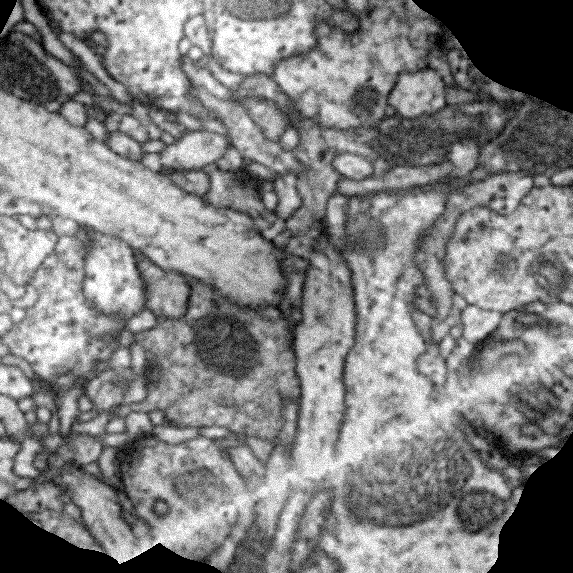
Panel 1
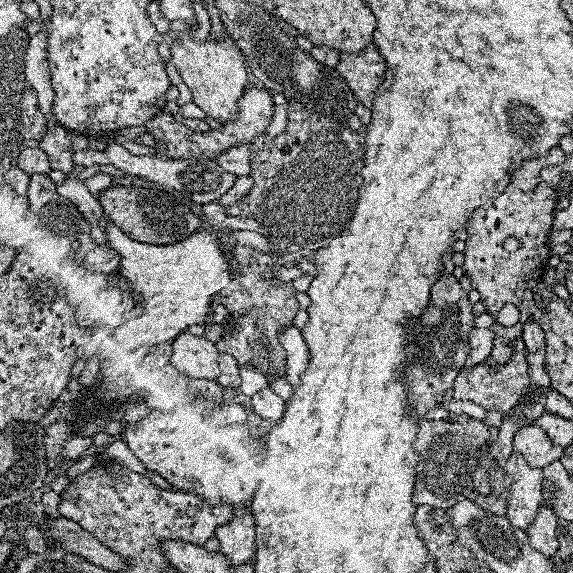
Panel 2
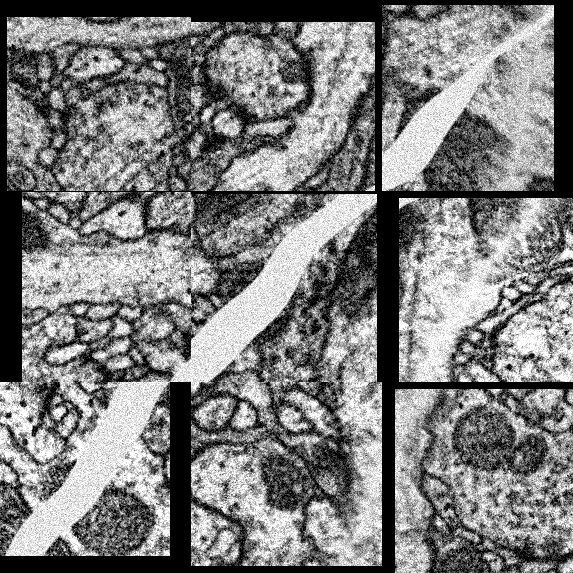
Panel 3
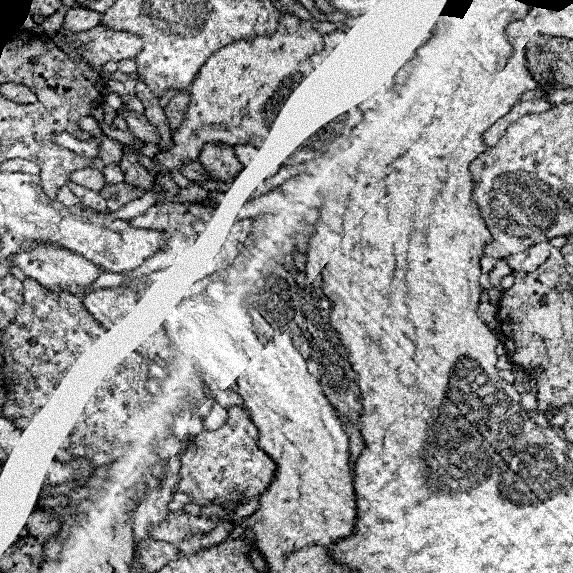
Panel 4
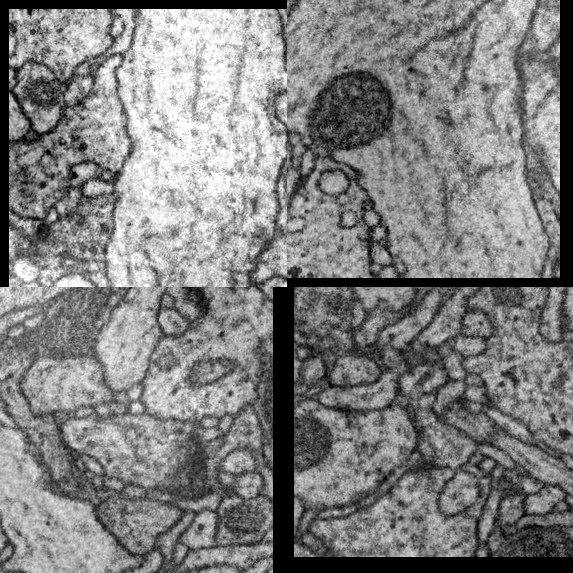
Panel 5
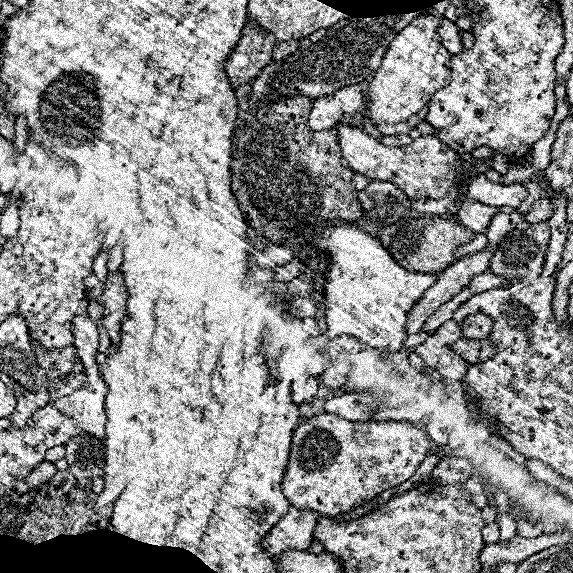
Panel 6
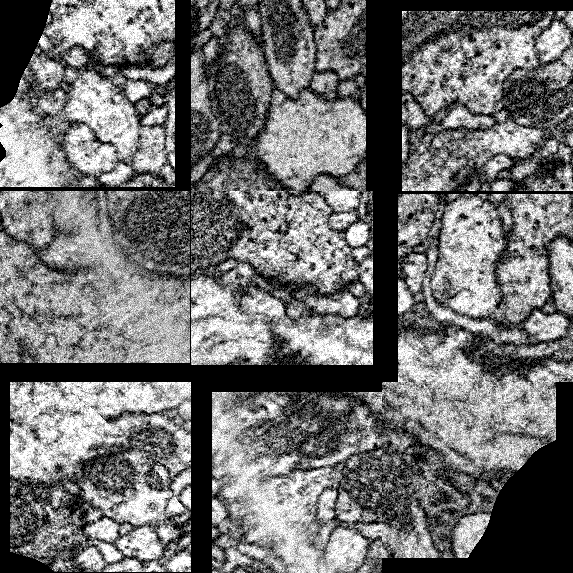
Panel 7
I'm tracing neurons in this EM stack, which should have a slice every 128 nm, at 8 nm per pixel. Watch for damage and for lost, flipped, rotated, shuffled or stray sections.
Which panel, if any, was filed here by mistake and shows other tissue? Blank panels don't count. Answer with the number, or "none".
none

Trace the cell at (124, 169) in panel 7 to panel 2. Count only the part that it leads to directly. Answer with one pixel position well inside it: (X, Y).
(279, 104)

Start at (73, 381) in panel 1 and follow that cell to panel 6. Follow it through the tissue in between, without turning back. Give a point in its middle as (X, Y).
(426, 170)

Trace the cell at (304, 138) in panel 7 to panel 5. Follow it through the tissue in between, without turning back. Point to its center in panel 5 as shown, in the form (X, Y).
(62, 544)

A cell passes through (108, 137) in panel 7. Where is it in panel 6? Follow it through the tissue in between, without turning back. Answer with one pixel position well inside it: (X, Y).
(415, 67)

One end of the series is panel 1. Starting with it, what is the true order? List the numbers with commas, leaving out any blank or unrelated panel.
1, 3, 4, 5, 6, 2, 7

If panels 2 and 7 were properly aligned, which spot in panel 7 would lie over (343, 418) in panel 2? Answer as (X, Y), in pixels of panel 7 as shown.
(351, 349)

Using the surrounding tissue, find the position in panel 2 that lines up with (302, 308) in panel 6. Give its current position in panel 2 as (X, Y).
(241, 308)

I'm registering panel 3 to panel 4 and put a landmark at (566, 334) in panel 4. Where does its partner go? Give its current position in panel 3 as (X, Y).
(557, 334)

